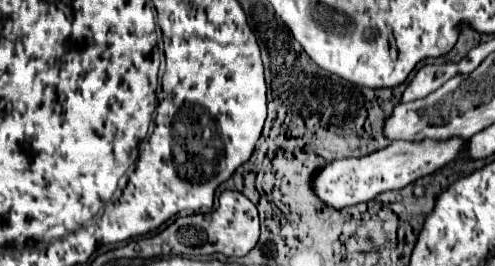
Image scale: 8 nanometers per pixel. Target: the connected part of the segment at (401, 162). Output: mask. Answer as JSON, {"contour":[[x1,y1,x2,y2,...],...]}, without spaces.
{"contour":[[452,136,450,140,428,140,428,138,418,142,396,140,390,146,370,156,336,160,330,166,322,168,314,176,314,190,320,196,320,200,332,208,344,208,344,206,354,206,358,202,368,202,382,192,402,190,404,186,416,182,418,178,428,176,434,170,446,166,448,162,456,160,462,154,466,144,468,140,460,136]]}

